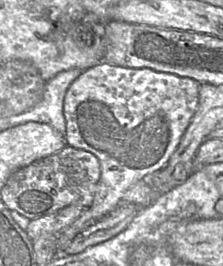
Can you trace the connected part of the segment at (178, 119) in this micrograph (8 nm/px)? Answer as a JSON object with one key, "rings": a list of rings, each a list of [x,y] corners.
{"rings":[[[101,62],[83,71],[69,86],[64,99],[67,145],[93,153],[100,162],[100,179],[89,208],[98,219],[121,204],[124,193],[139,180],[166,166],[196,112],[200,84],[187,77]]]}

